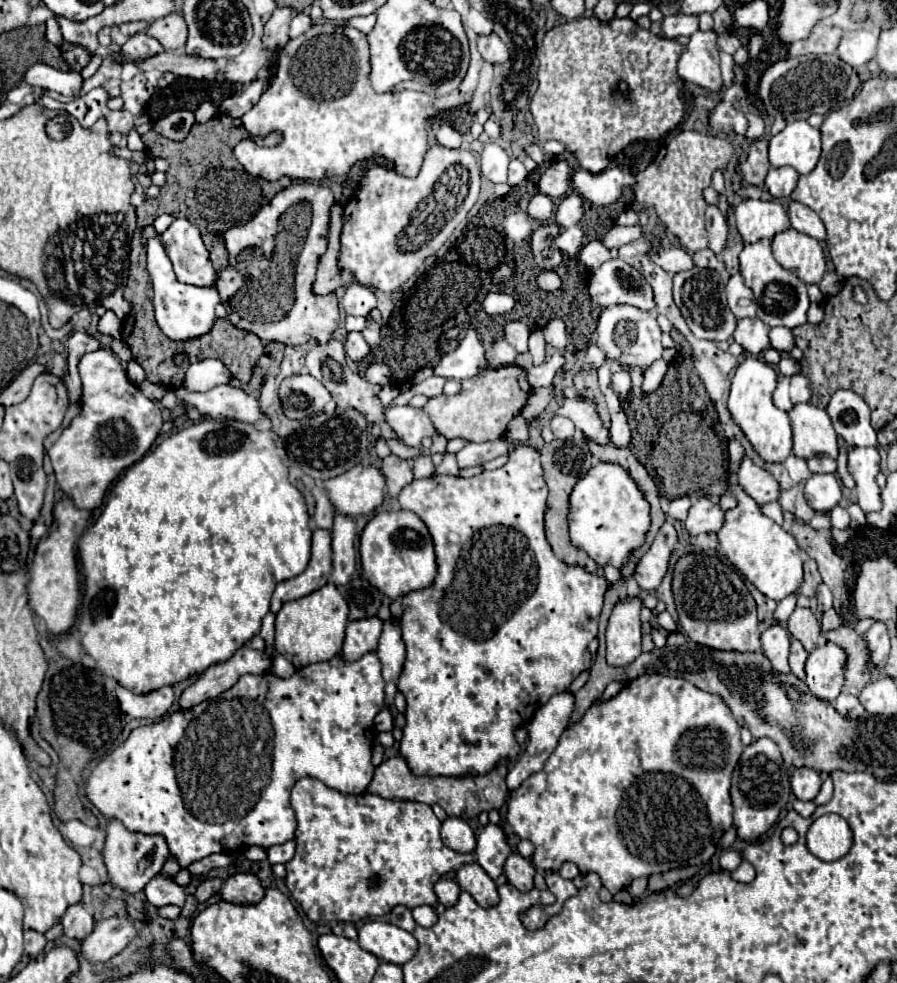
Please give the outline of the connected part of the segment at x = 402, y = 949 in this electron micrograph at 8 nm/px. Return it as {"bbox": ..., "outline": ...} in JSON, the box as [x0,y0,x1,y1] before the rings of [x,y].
{"bbox":[359,921,417,965],"outline":[[[367,921],[359,929],[359,947],[375,957],[403,965],[417,953],[417,941],[405,929],[389,921]]]}

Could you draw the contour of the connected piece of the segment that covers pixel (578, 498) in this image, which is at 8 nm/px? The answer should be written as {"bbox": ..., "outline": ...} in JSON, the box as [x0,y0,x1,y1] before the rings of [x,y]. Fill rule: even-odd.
{"bbox":[569,463,649,567],"outline":[[[597,463],[577,485],[573,487],[571,499],[569,499],[569,533],[571,543],[579,549],[585,549],[591,559],[595,559],[597,565],[611,563],[615,567],[621,567],[629,551],[639,547],[645,539],[645,533],[649,529],[649,503],[645,501],[643,493],[637,489],[637,485],[631,481],[629,473],[623,471],[619,465],[613,463]]]}

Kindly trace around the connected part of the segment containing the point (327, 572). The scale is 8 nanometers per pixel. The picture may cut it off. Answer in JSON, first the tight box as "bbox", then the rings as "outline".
{"bbox":[271,529,331,613],"outline":[[[323,529],[313,531],[311,559],[307,569],[295,579],[281,581],[271,597],[271,613],[277,613],[283,603],[305,597],[321,589],[331,577],[331,533]]]}

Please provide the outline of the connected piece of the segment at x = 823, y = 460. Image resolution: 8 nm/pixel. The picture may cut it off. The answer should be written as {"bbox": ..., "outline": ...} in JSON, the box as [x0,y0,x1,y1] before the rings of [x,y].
{"bbox":[807,457,837,473],"outline":[[[811,457],[807,459],[807,465],[811,473],[835,473],[837,469],[835,459],[829,459],[829,457]]]}

